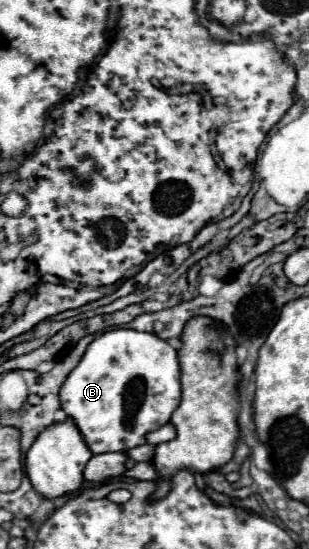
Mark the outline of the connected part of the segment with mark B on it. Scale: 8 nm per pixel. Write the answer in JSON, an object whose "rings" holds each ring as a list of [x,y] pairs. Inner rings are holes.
{"rings":[[[129,328],[109,330],[89,344],[79,366],[63,382],[59,400],[61,410],[65,410],[65,414],[75,422],[93,454],[129,452],[137,446],[143,446],[149,432],[167,424],[181,402],[181,368],[177,350],[149,332],[137,332]]]}

